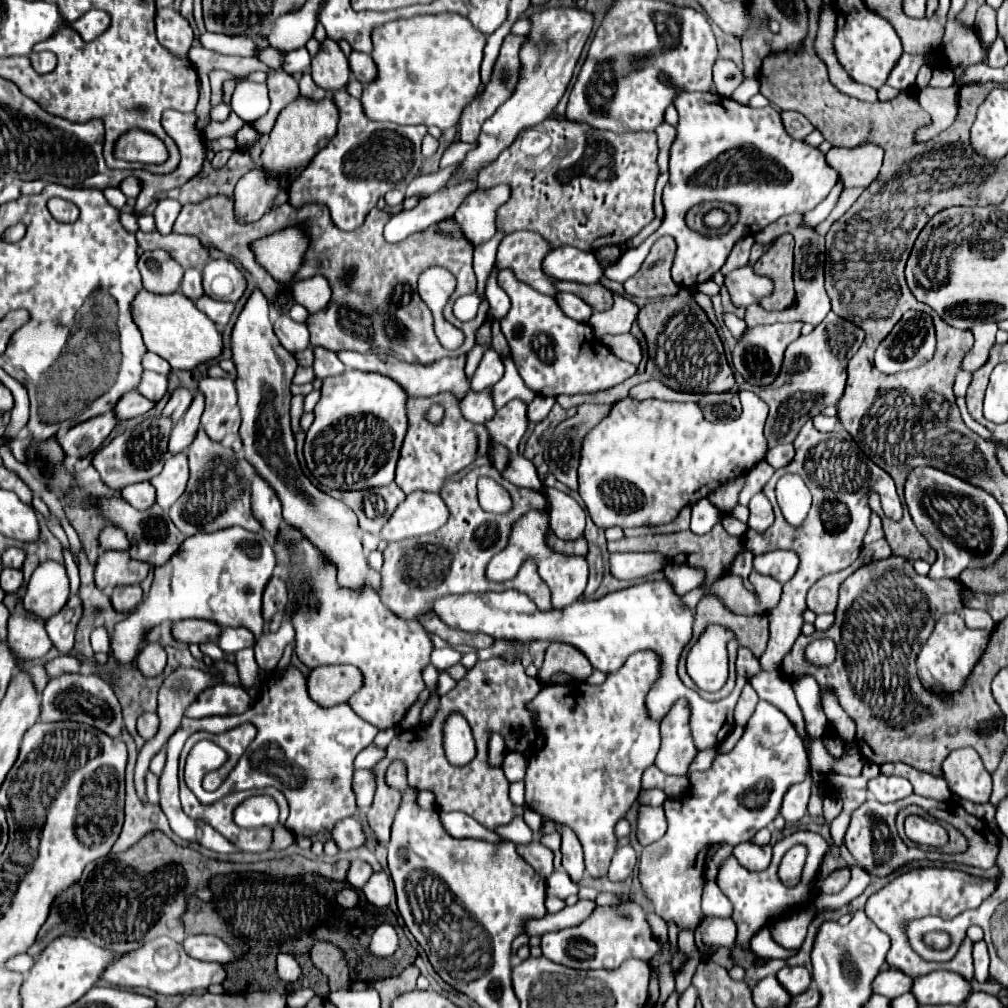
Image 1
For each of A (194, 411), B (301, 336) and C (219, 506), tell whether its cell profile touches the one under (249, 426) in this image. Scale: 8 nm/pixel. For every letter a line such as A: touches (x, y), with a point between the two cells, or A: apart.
A: apart
B: touches (280, 341)
C: touches (250, 463)

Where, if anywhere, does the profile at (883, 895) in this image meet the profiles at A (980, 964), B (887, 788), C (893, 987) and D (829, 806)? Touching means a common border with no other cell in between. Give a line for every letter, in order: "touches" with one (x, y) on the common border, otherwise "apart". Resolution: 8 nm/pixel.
A: touches (972, 960)
B: apart
C: touches (902, 971)
D: apart

